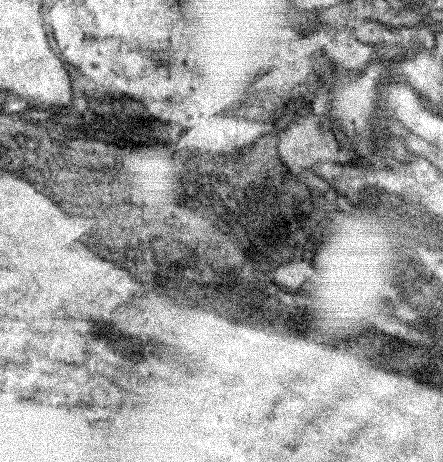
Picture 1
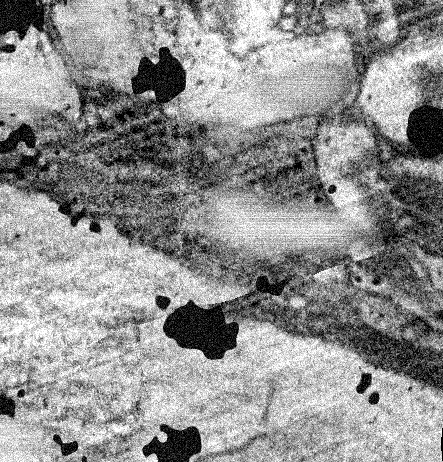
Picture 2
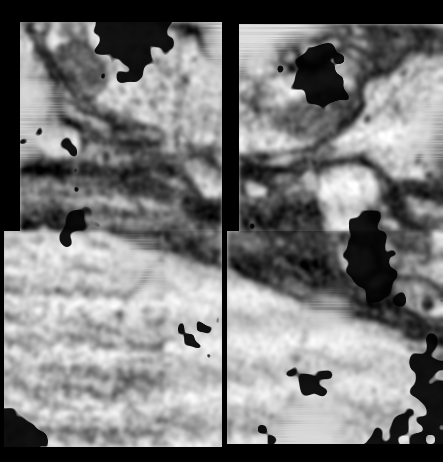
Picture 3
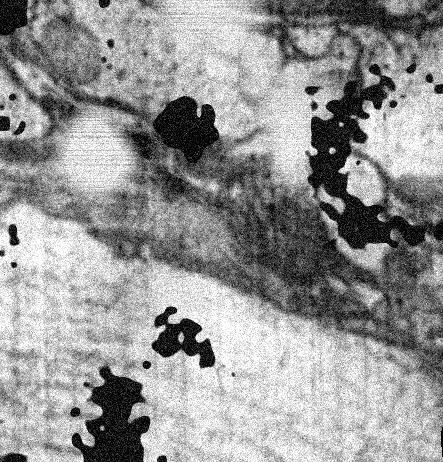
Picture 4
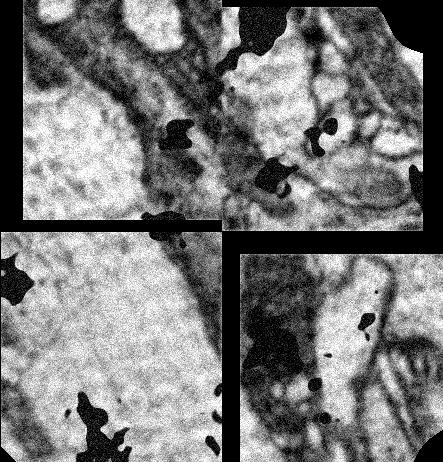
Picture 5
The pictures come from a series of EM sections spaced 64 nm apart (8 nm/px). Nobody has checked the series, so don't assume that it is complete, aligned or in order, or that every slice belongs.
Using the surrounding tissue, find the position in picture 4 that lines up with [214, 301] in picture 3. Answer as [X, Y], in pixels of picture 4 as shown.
[198, 306]

